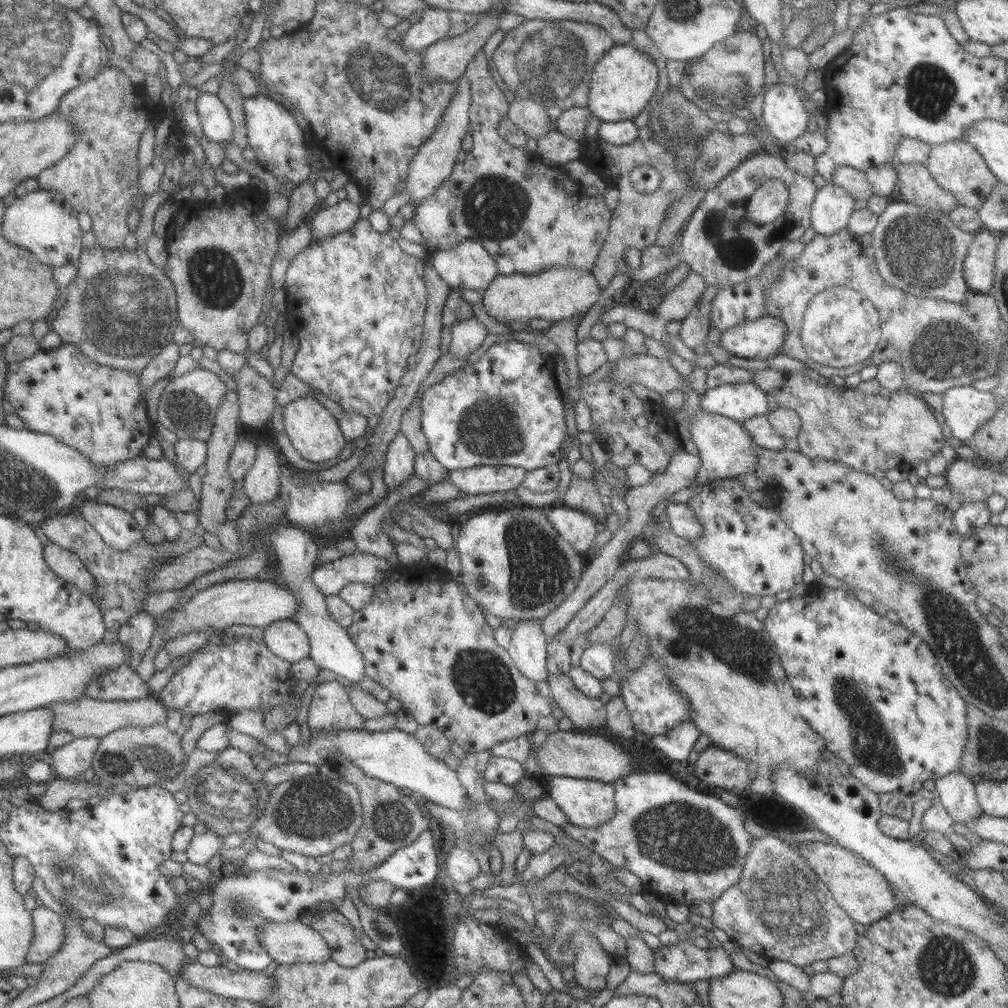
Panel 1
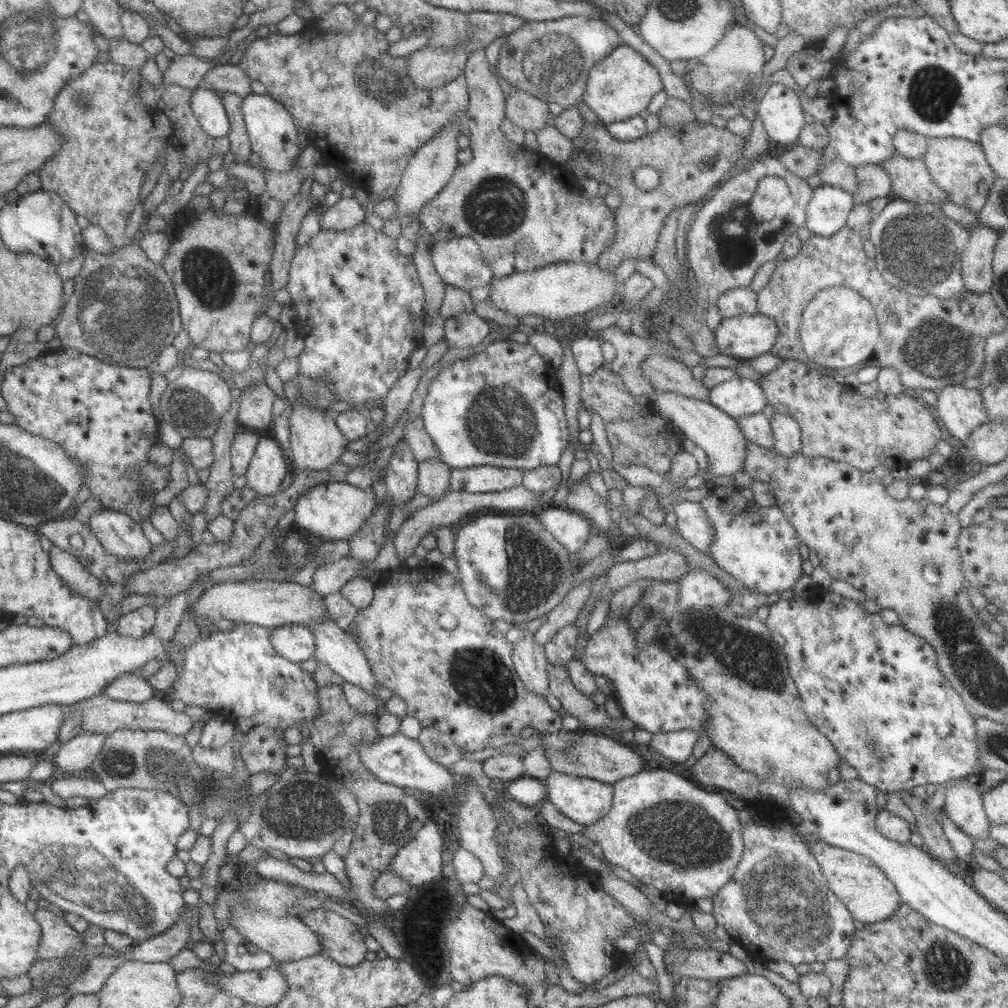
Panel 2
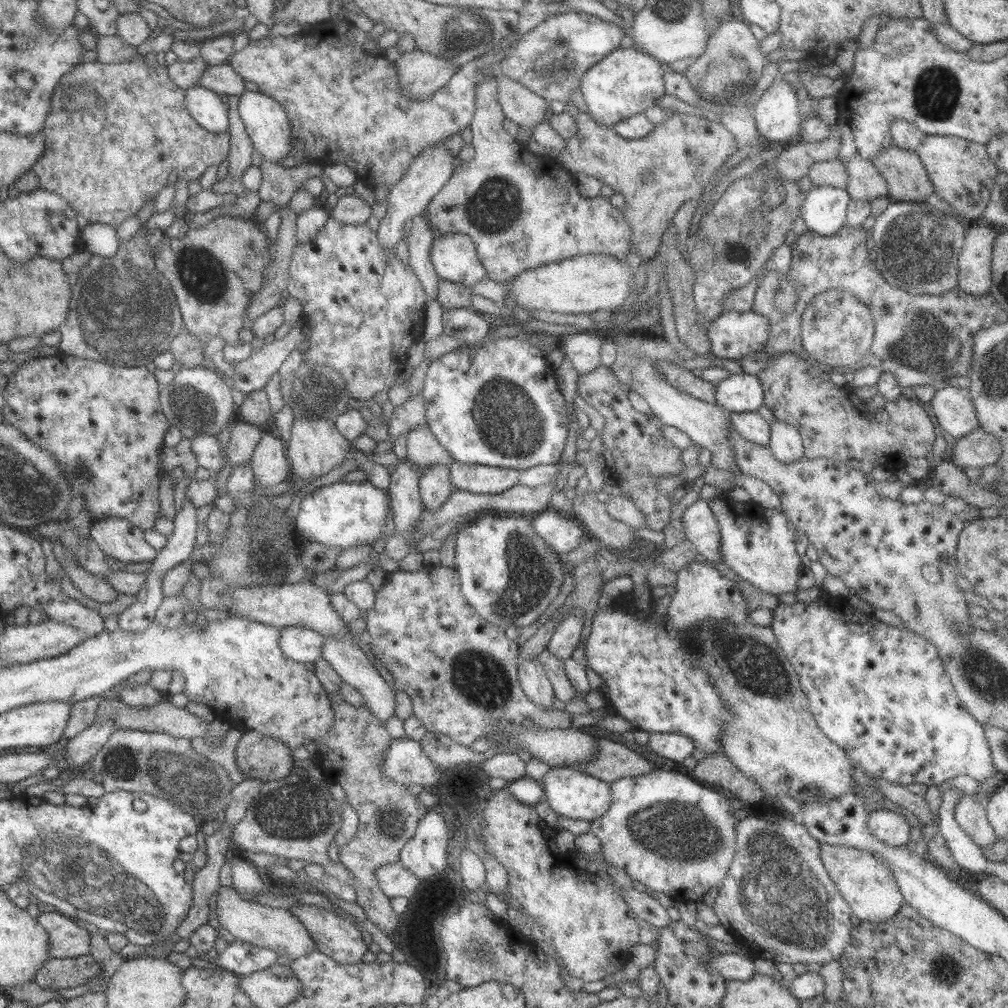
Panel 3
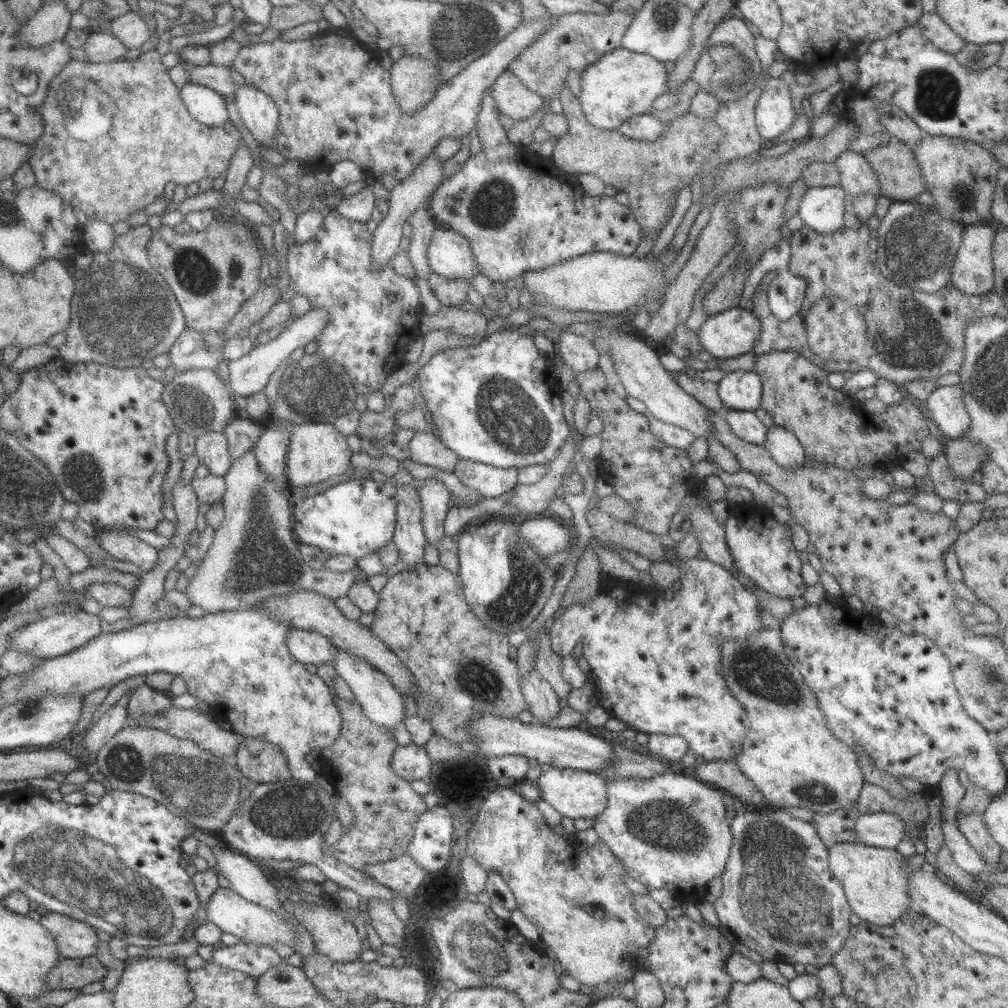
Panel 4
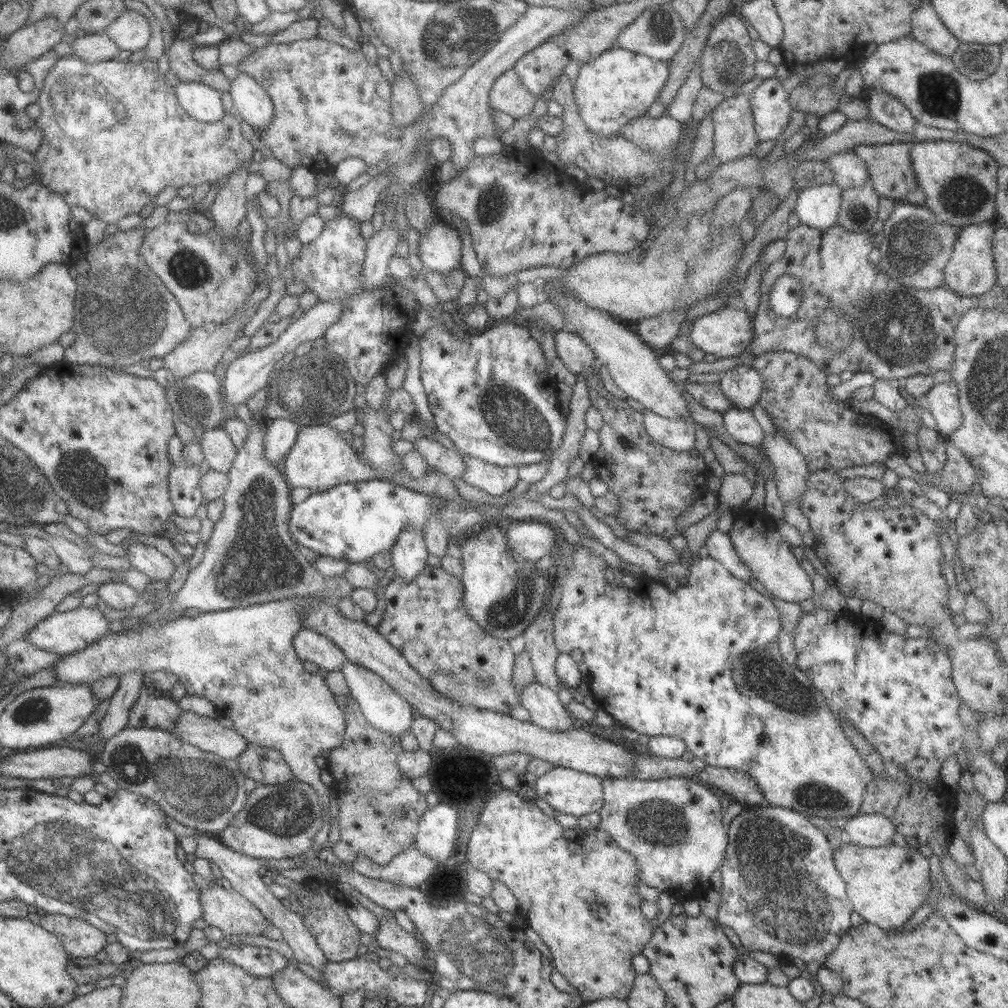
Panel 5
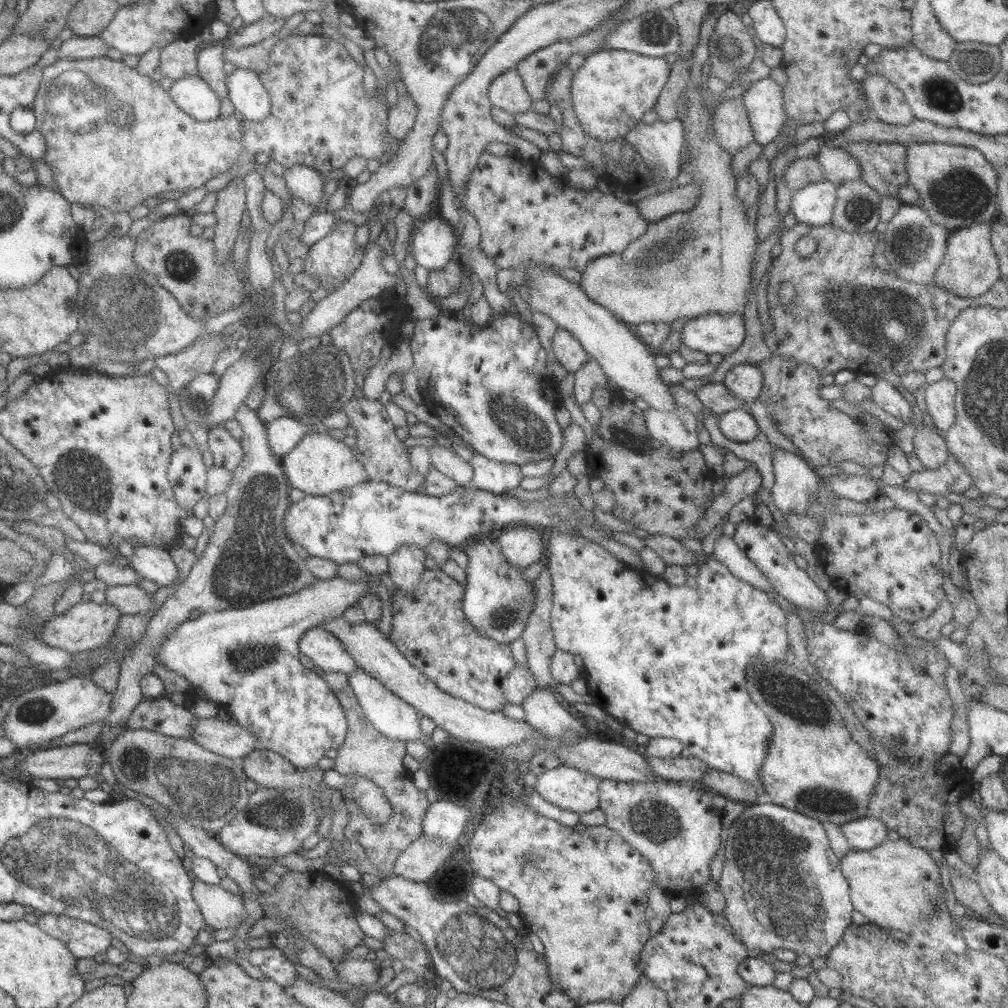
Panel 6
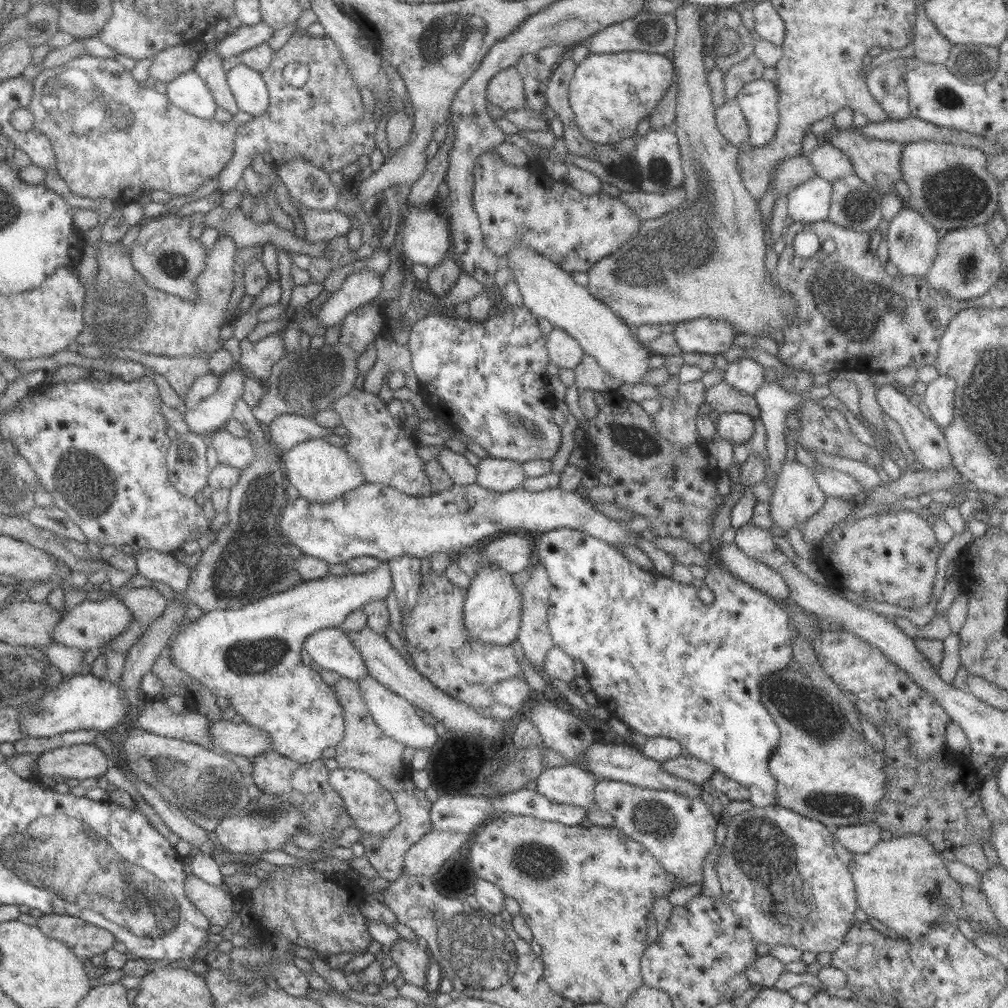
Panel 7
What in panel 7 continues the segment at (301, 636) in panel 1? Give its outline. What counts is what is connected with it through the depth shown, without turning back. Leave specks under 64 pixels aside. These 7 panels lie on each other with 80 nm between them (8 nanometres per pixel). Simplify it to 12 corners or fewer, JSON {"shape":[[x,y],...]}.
{"shape":[[322,628],[302,649],[317,666],[354,681],[367,675],[345,630]]}

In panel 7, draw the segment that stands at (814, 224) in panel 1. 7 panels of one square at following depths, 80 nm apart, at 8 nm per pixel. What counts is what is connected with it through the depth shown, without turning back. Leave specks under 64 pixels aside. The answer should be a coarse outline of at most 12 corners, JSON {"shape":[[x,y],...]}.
{"shape":[[813,177],[788,192],[788,217],[828,218],[832,186]]}

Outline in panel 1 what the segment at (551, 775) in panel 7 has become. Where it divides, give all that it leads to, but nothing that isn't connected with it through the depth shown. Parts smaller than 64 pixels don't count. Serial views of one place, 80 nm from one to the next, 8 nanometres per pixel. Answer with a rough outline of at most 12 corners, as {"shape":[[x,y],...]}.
{"shape":[[553,775],[549,795],[569,823],[615,816],[611,783]]}

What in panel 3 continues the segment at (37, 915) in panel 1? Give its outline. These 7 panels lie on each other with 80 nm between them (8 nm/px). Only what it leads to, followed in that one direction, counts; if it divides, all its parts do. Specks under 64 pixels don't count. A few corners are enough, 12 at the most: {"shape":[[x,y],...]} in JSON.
{"shape":[[40,912],[46,956],[88,953],[90,933],[63,913]]}

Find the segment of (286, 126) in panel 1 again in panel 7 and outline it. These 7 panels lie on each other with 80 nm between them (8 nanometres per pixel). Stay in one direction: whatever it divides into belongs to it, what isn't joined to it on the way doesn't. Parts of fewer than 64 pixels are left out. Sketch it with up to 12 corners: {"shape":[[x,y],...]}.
{"shape":[[238,64],[226,82],[238,111],[256,117],[267,109],[260,73]]}

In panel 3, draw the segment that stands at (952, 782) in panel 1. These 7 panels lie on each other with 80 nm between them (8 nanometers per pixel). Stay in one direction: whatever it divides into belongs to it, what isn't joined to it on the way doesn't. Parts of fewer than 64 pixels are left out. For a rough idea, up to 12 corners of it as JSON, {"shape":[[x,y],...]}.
{"shape":[[973,794],[959,796],[955,822],[980,848],[997,840]]}

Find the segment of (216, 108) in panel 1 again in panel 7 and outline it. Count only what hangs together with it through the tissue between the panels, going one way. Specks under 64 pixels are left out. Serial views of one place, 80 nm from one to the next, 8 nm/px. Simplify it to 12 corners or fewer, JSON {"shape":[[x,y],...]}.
{"shape":[[195,70],[167,83],[173,106],[205,120],[215,100]]}

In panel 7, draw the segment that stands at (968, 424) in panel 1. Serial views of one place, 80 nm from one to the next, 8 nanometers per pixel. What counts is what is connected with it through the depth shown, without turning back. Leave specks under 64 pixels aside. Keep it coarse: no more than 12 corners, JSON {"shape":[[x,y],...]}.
{"shape":[[939,375],[921,401],[944,429],[953,420],[956,382]]}

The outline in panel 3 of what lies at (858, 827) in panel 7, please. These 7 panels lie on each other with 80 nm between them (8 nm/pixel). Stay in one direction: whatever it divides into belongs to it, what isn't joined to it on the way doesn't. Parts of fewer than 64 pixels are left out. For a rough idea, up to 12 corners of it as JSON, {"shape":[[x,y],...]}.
{"shape":[[885,809],[870,812],[867,828],[877,840],[900,847],[910,818]]}

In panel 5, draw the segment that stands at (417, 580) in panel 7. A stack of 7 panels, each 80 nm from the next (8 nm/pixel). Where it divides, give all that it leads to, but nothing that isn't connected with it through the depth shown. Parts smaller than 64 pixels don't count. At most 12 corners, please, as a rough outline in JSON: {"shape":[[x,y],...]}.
{"shape":[[403,530],[390,550],[397,578],[411,582],[428,553],[422,534]]}

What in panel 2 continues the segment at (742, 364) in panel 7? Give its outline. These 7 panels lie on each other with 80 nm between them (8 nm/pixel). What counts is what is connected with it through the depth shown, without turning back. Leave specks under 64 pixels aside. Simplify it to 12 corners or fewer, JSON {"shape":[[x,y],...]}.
{"shape":[[740,376],[705,401],[734,419],[761,413],[760,384]]}

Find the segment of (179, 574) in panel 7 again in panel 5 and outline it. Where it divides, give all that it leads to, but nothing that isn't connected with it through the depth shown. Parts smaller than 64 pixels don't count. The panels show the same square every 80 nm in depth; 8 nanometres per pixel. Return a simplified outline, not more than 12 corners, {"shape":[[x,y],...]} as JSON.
{"shape":[[121,543],[124,559],[150,581],[169,581],[174,566],[154,547]]}

